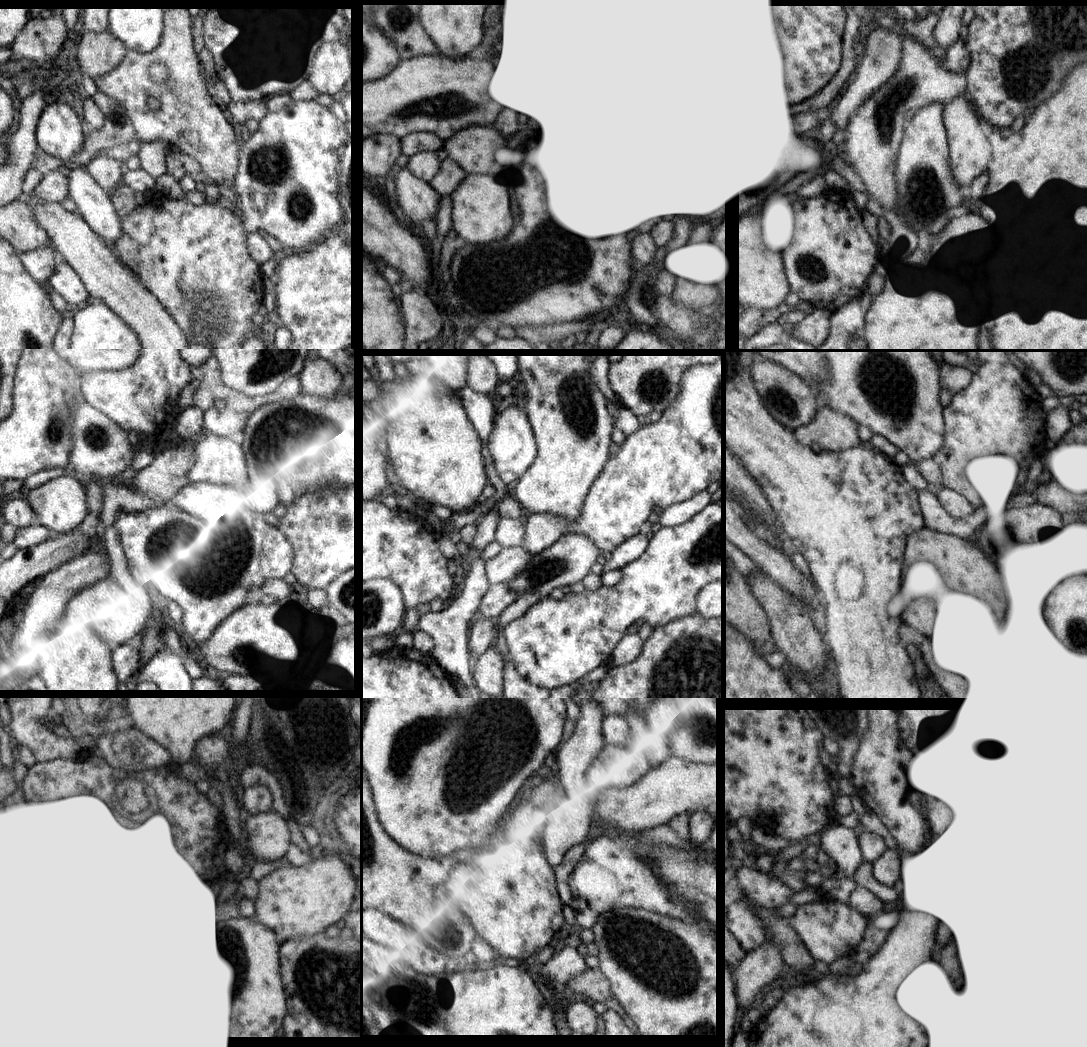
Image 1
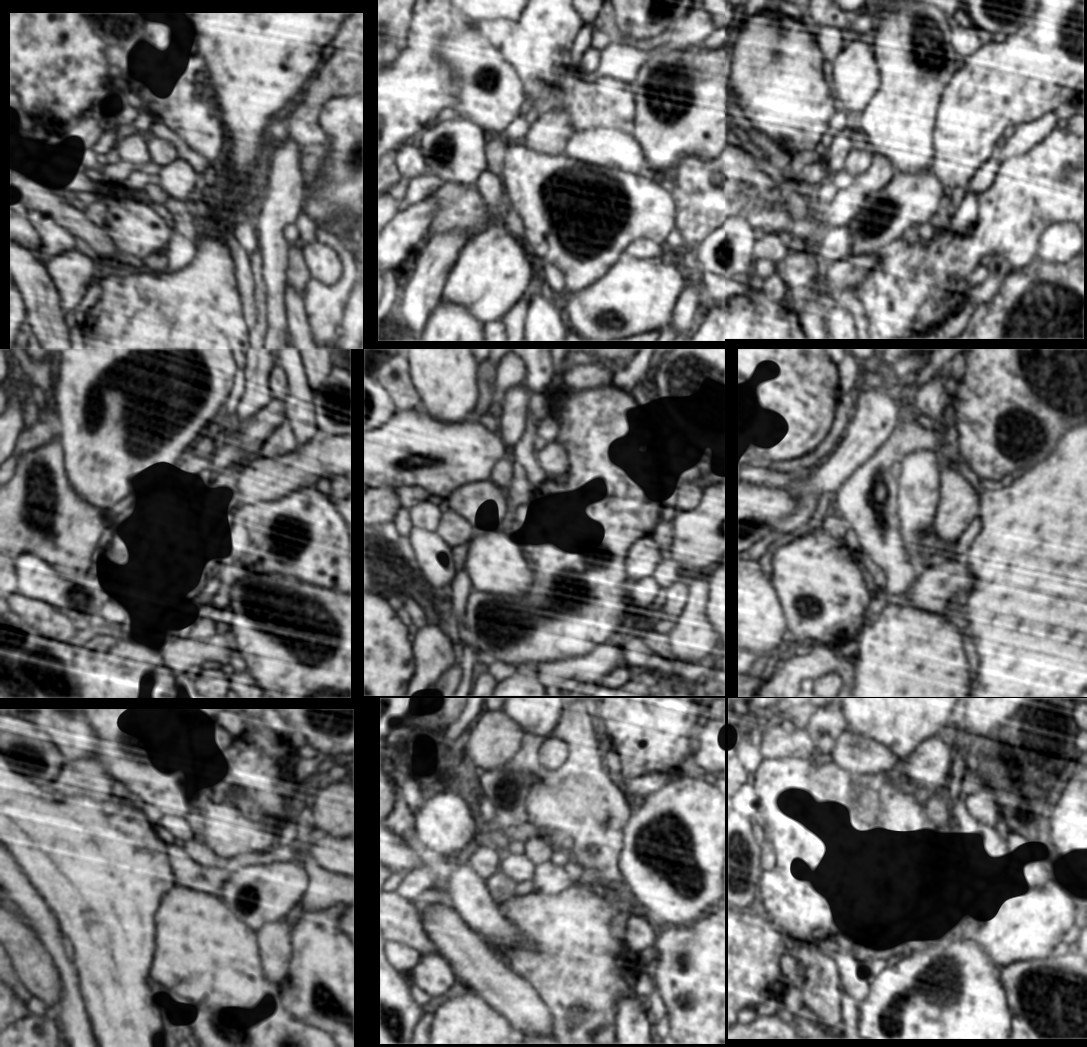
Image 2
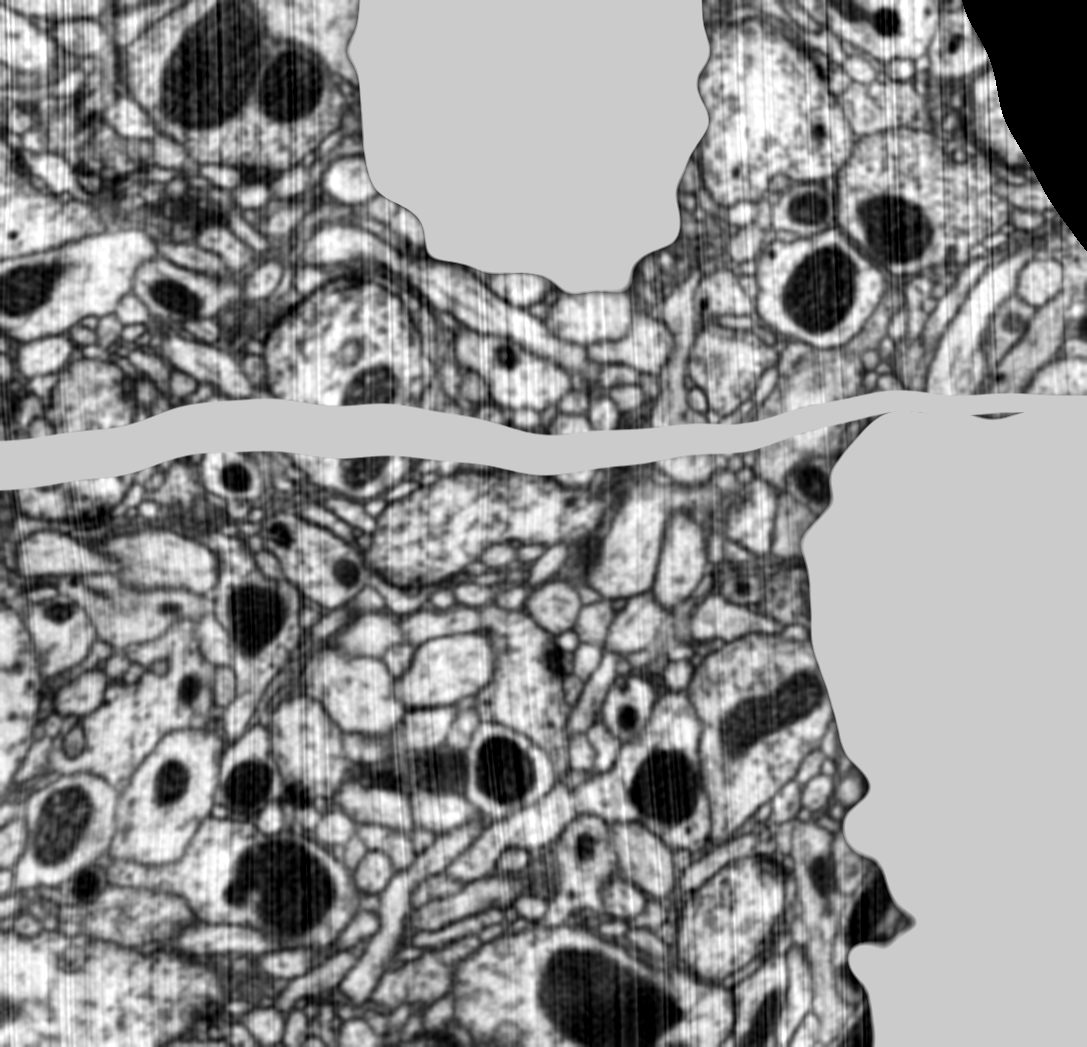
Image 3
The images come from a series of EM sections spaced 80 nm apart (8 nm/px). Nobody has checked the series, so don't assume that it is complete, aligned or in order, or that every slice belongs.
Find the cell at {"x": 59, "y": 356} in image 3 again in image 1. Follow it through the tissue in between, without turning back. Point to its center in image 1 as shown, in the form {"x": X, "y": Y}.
{"x": 513, "y": 443}

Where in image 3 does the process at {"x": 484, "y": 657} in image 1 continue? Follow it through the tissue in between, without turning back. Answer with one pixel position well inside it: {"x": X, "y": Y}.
{"x": 262, "y": 283}

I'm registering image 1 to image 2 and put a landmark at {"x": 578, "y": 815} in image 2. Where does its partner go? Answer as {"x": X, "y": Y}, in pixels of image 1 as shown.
{"x": 190, "y": 133}

